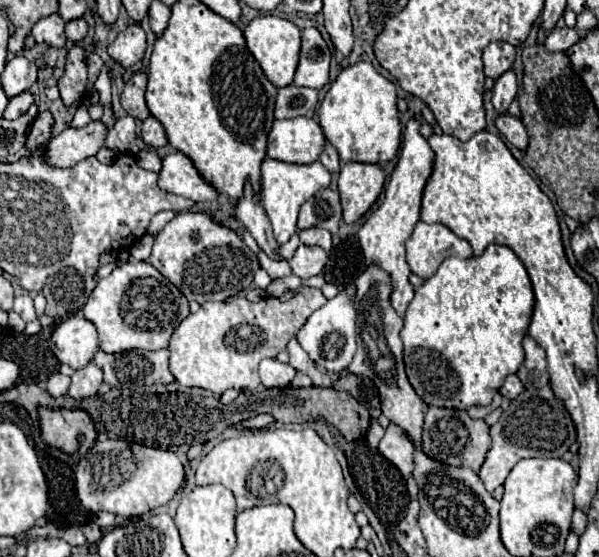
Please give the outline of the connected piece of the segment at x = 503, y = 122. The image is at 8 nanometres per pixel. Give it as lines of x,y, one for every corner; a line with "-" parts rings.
502,113
496,117
496,127
514,147
518,147
518,149
528,147
528,135
526,135
526,127
524,127
522,119
512,117
510,113

